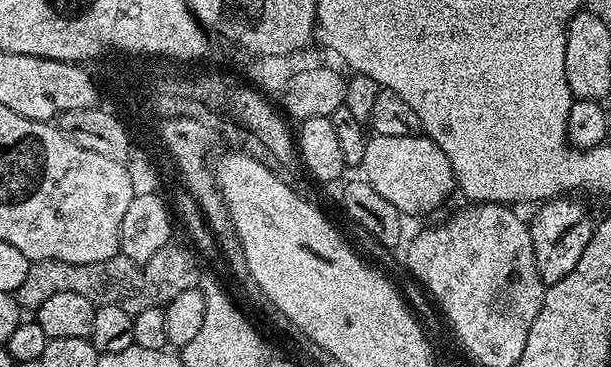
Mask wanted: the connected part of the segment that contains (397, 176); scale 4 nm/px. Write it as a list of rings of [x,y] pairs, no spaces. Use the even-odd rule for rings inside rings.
[[[426,135],[377,136],[368,138],[365,156],[359,166],[375,191],[397,207],[405,217],[425,215],[435,210],[456,188],[448,156]]]

